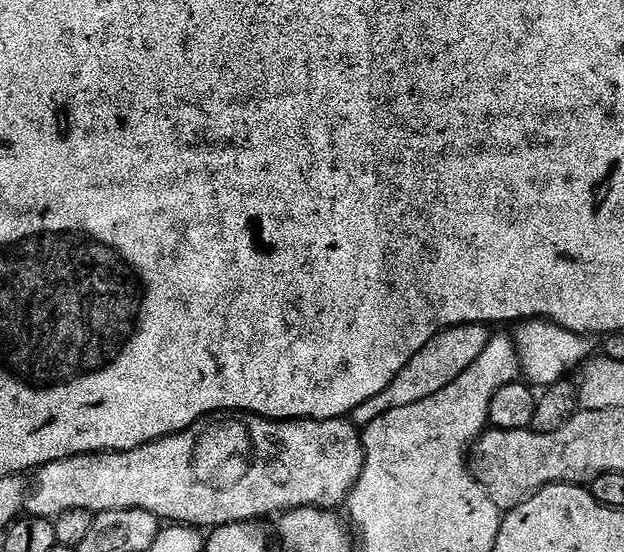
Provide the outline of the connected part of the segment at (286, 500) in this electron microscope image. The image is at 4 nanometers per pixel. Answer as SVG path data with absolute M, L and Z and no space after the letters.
M238 412L236 415L210 415L201 418L201 420L195 422L191 427L187 427L182 433L170 433L167 437L160 437L157 441L152 441L146 445L140 445L138 449L132 449L131 451L119 451L118 453L84 453L78 457L68 457L67 459L59 459L55 463L47 463L42 465L40 469L36 470L35 477L37 477L37 486L30 488L27 493L27 513L30 517L47 517L55 519L60 513L66 513L72 509L82 509L91 514L99 514L103 511L127 511L128 509L142 509L143 511L151 511L151 515L161 518L165 523L176 523L178 525L187 525L190 527L196 527L201 531L212 531L217 528L218 525L230 525L236 521L257 521L258 519L265 519L261 517L269 517L274 515L280 515L282 513L289 512L290 509L311 509L314 507L320 507L327 510L332 510L333 505L337 505L348 498L349 492L353 490L353 487L359 475L363 471L363 463L365 462L365 452L363 451L363 443L361 442L362 430L357 428L353 422L349 419L340 417L339 419L327 419L326 421L268 421L266 417L257 417L254 413L242 413Z

